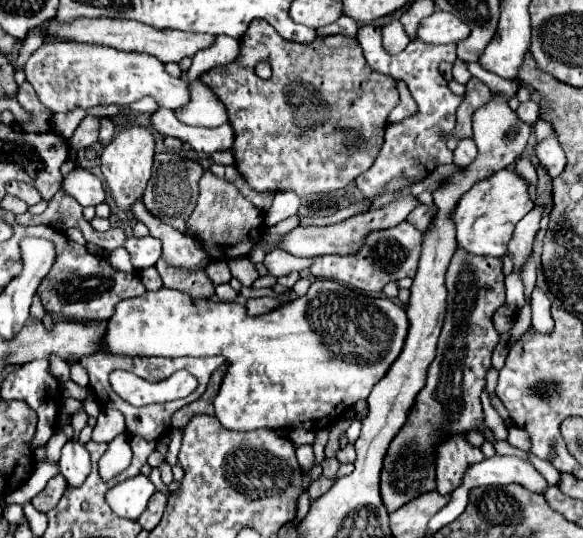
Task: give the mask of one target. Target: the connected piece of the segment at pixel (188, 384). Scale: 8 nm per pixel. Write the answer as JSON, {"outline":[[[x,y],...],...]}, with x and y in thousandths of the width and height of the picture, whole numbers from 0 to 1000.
{"outline":[[[199,686],[189,697],[189,716],[220,749],[254,753],[254,749],[288,749],[288,745],[316,742],[336,723],[340,708],[322,690],[302,690],[298,697],[292,697],[281,708],[257,712],[230,693]]]}

